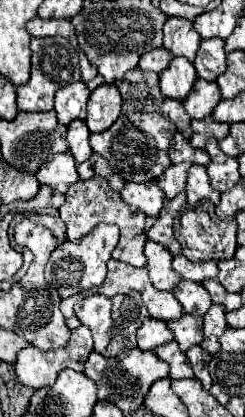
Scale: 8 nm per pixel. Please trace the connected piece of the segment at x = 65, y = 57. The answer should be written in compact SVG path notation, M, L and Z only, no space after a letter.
M59 36L31 38L31 78L25 86L17 88L17 108L21 112L49 112L53 110L53 96L59 88L81 78L77 50Z

